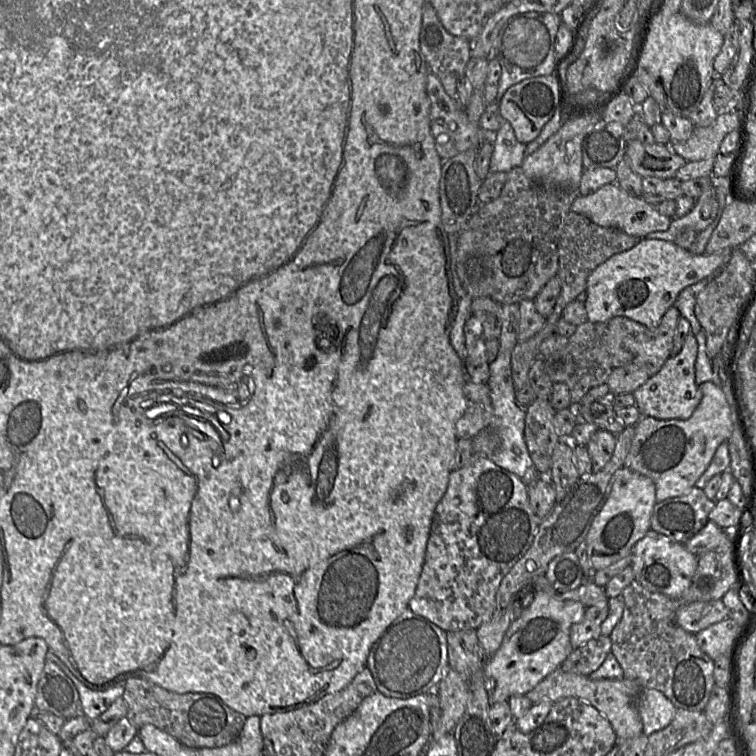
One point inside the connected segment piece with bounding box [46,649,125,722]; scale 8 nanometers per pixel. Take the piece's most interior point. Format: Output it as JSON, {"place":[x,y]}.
{"place":[93,702]}

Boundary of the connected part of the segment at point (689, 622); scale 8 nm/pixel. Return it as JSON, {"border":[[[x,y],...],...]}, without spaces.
{"border":[[[721,599],[683,604],[676,612],[677,624],[693,634],[727,617],[728,609]]]}

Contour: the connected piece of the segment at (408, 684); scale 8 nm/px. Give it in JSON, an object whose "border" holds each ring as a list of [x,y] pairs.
{"border":[[[406,608],[392,624],[393,629],[386,629],[372,645],[367,659],[366,667],[371,671],[377,691],[387,697],[407,699],[436,690],[449,669],[447,632],[409,608]]]}

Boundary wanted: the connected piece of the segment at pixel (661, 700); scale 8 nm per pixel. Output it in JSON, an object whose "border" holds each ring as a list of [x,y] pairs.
{"border":[[[642,688],[637,698],[637,708],[642,721],[642,732],[647,736],[668,726],[677,708],[660,691]]]}

